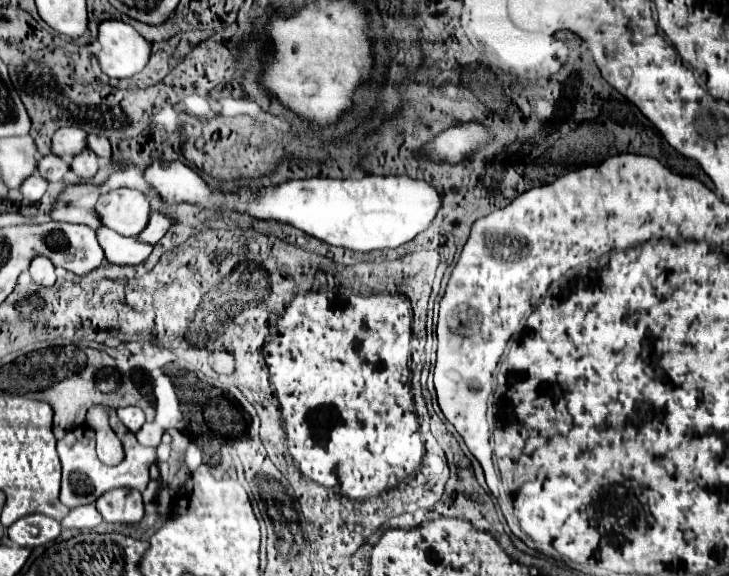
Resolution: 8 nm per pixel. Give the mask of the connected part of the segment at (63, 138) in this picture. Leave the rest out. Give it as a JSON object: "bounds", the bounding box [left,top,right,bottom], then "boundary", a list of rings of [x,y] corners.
{"bounds":[52,127,86,159],"boundary":[[[62,127],[54,135],[52,153],[58,153],[64,159],[72,159],[82,149],[86,149],[86,131],[76,127]]]}

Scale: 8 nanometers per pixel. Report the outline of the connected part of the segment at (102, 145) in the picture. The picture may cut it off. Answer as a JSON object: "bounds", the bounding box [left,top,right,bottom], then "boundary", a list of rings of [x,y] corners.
{"bounds":[88,135,112,159],"boundary":[[[90,135],[90,137],[88,137],[88,147],[90,147],[98,157],[110,159],[110,155],[112,155],[112,147],[110,147],[110,141],[108,141],[106,137]]]}

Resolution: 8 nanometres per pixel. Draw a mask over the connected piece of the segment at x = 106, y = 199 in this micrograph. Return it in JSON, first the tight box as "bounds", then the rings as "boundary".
{"bounds":[96,189,150,235],"boundary":[[[116,189],[100,195],[96,205],[102,223],[122,235],[138,235],[150,219],[150,201],[134,189]]]}

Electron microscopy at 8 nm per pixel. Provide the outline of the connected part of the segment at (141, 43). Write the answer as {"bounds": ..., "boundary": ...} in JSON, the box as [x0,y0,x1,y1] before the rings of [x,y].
{"bounds":[98,19,150,77],"boundary":[[[120,19],[102,21],[98,41],[98,61],[108,77],[132,77],[140,73],[150,59],[150,43]]]}

